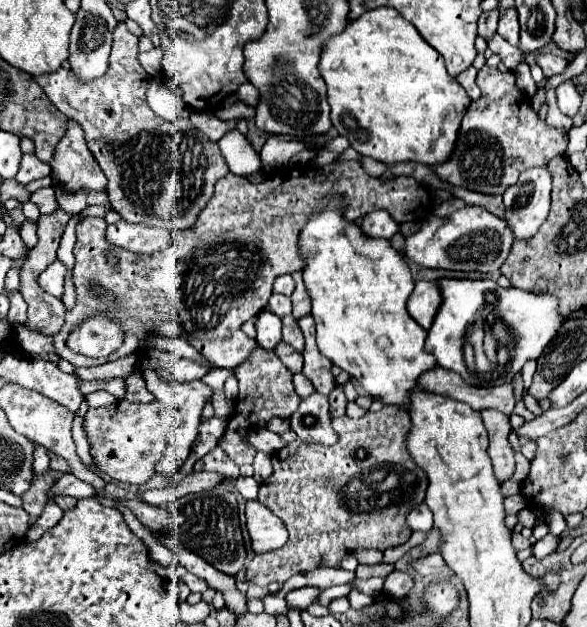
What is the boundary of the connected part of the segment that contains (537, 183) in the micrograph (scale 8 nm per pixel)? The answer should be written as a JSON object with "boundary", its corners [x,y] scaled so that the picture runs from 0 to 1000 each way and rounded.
{"boundary":[[[934,266],[896,270],[882,292],[859,308],[859,352],[879,384],[906,381],[937,337],[940,282]]]}

